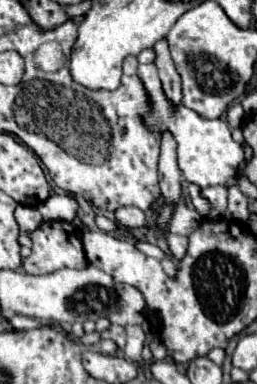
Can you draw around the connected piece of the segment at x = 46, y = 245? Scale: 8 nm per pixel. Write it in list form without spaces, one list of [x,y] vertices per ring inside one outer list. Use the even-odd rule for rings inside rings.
[[[58,221],[44,223],[30,237],[34,241],[32,255],[22,261],[24,271],[30,275],[46,275],[64,267],[84,269],[88,265],[80,233],[74,233],[72,227],[66,233]]]

